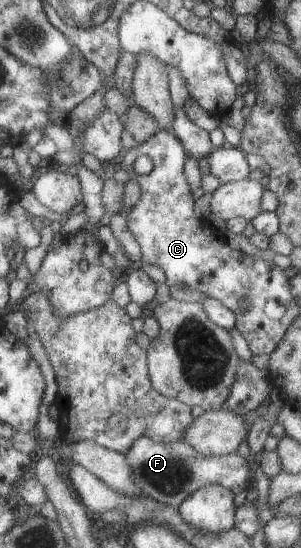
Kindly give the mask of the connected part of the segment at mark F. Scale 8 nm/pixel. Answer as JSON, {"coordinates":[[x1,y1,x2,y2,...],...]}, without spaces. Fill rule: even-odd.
{"coordinates":[[142,437,126,456,127,464,131,464,133,468,135,484,154,500,177,508,203,486,215,484,233,492,247,487,251,480,249,459,241,458,237,452,205,456,184,441,157,443,148,437]]}

